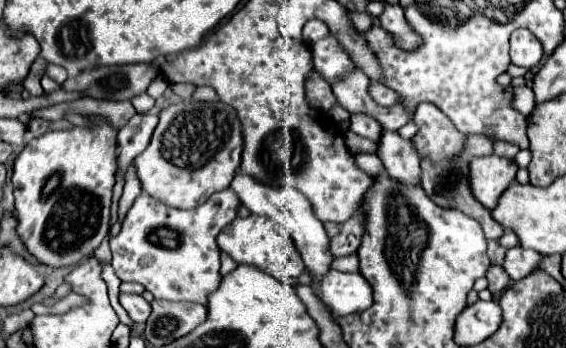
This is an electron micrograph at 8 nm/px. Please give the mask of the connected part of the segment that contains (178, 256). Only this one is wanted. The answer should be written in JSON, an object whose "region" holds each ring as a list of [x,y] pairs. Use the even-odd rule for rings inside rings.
{"region":[[[229,188],[217,194],[219,194],[219,224],[205,224],[205,204],[191,210],[179,210],[179,208],[165,206],[163,202],[155,202],[155,198],[149,198],[147,194],[139,194],[133,206],[129,208],[119,234],[111,238],[115,274],[123,282],[143,284],[159,300],[197,302],[207,306],[207,296],[215,292],[221,282],[221,274],[219,274],[221,260],[219,260],[219,248],[215,238],[233,218],[237,218],[237,206],[239,206],[237,196]]]}

